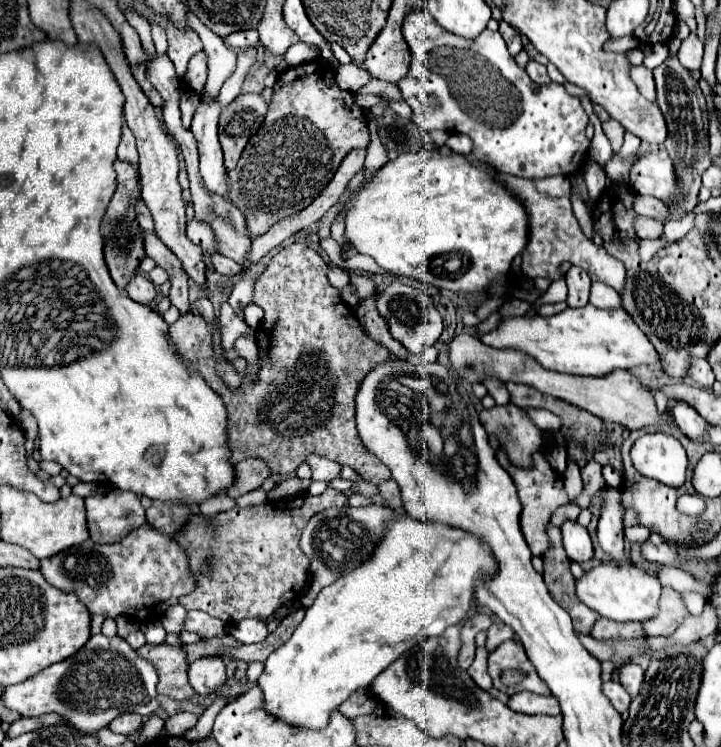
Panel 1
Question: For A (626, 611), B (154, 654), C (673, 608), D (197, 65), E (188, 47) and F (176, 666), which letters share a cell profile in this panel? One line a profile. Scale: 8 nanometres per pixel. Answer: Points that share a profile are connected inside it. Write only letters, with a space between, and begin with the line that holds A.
A
B F
C
D
E

